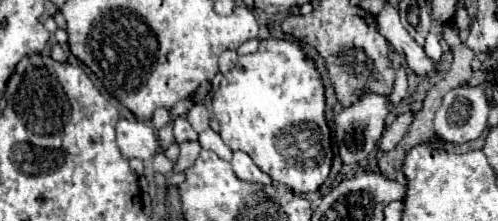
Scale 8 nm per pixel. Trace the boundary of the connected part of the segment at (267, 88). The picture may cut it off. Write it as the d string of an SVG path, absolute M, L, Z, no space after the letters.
M276 38L260 40L260 48L254 54L240 56L236 66L222 78L220 88L212 96L212 112L220 122L220 136L226 146L230 150L246 152L262 172L266 172L274 182L288 186L294 194L316 192L328 178L332 148L324 108L324 86L316 66L306 58L298 44Z

